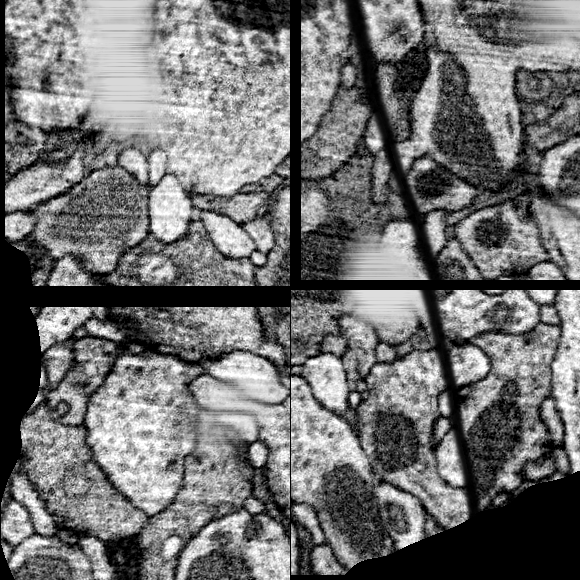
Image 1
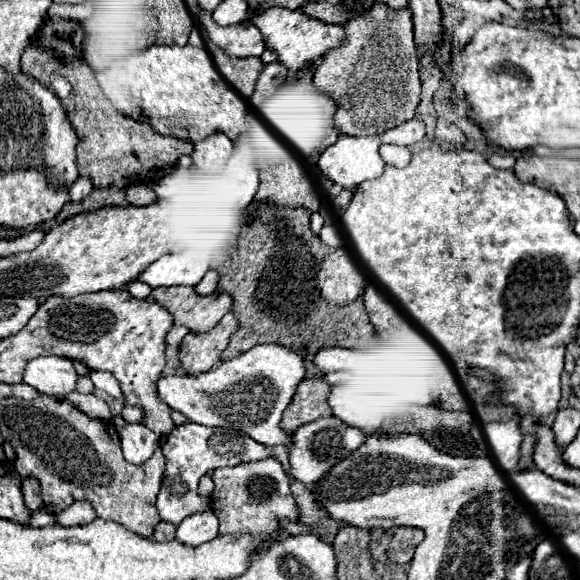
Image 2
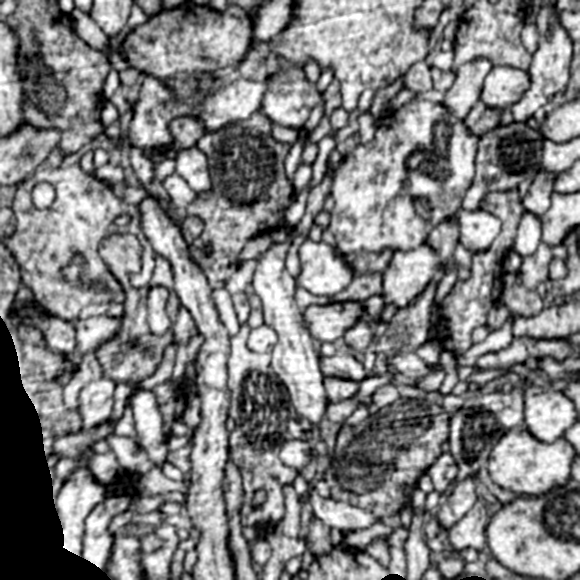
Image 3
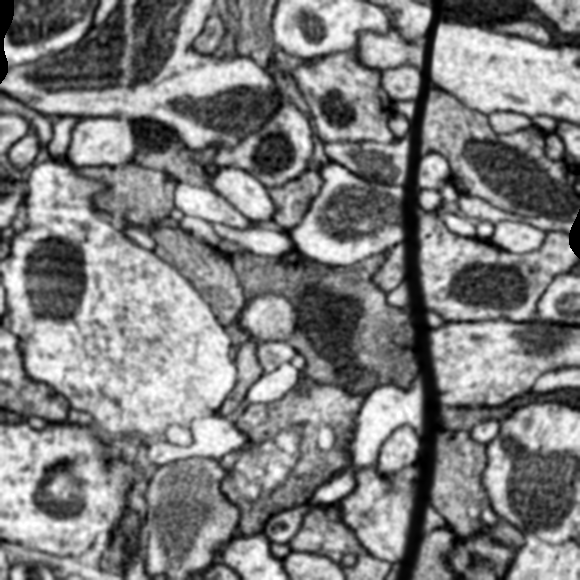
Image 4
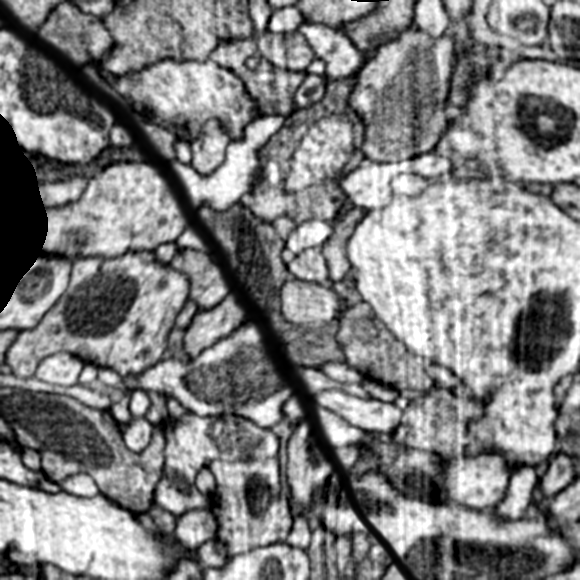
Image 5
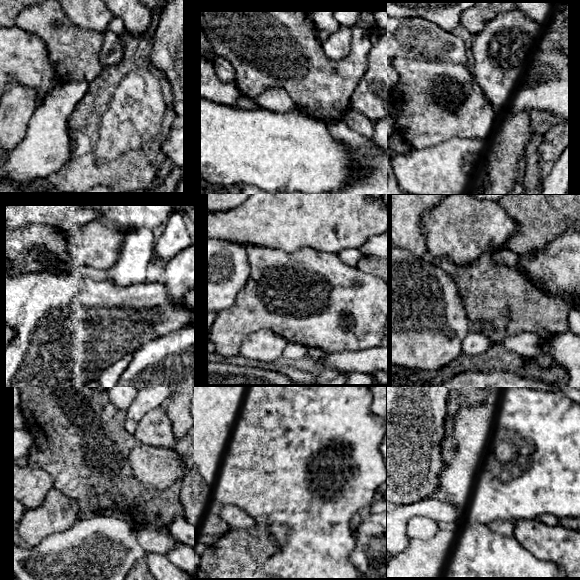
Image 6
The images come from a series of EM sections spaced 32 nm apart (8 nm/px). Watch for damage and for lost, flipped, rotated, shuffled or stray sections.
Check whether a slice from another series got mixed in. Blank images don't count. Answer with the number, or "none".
3

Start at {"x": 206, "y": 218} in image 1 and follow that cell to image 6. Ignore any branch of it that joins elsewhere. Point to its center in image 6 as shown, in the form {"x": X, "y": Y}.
{"x": 151, "y": 396}

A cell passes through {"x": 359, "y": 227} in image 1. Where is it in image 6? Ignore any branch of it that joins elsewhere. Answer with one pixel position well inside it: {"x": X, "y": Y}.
{"x": 81, "y": 439}

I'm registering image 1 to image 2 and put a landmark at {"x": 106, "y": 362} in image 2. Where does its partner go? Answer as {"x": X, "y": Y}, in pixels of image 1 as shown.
{"x": 430, "y": 404}

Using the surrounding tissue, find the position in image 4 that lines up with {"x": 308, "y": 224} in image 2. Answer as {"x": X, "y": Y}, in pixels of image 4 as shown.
{"x": 309, "y": 363}

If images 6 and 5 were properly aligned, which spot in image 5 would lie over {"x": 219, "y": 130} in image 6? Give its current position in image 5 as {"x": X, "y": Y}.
{"x": 26, "y": 510}

